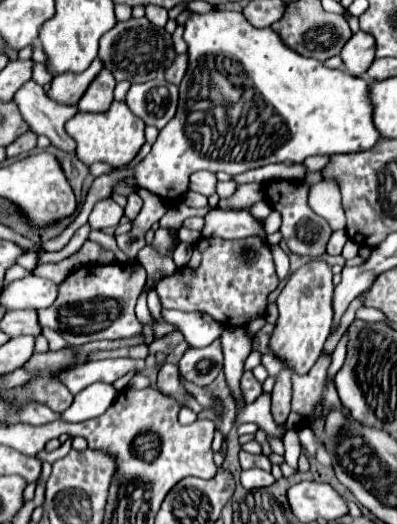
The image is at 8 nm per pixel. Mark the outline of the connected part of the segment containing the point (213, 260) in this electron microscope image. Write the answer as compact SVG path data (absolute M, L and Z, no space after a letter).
M257 237L239 241L201 239L199 251L203 261L197 271L191 273L187 269L179 269L175 275L165 277L155 285L161 307L209 313L227 327L245 327L251 319L263 317L267 297L279 285L271 251Z

